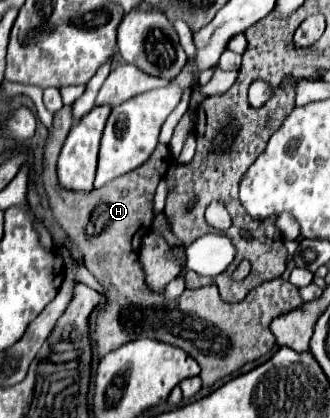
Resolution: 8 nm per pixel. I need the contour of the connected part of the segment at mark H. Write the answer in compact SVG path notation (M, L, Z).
M63 106L53 120L53 136L49 136L43 160L43 184L49 196L49 204L55 220L69 236L73 244L83 248L85 268L101 282L107 292L107 304L99 310L95 338L99 356L119 348L121 344L137 338L157 338L173 346L183 348L201 366L203 386L211 386L217 380L237 372L247 362L259 360L275 346L275 336L269 330L273 318L287 314L303 306L299 288L289 280L275 278L251 290L239 304L227 304L219 298L217 288L205 286L205 292L183 292L177 300L167 300L165 294L149 290L145 284L145 272L139 262L141 240L151 228L153 196L159 180L173 164L173 154L167 146L157 144L151 158L125 176L111 180L99 190L71 192L57 180L57 158L65 136L73 126L71 106Z

